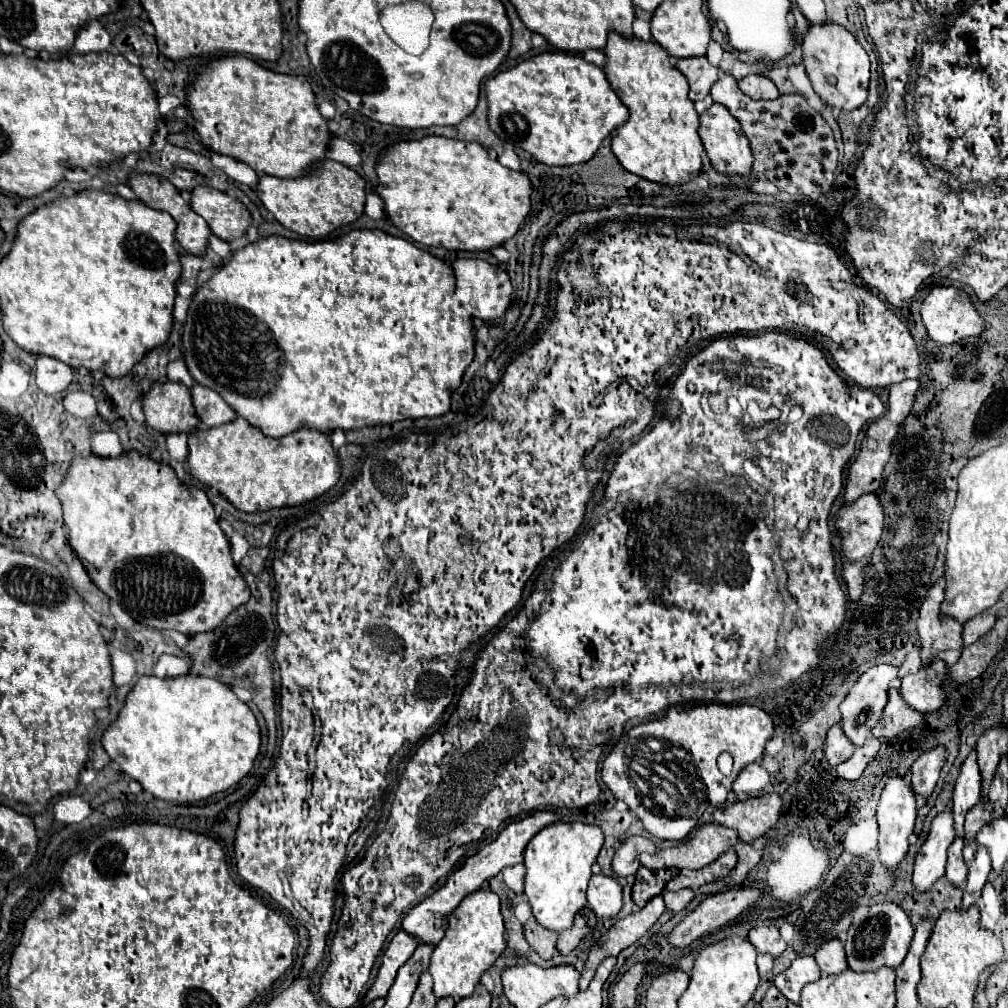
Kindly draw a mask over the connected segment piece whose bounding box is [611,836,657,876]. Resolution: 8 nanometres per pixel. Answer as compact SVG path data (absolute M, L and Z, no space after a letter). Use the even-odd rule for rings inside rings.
M629 836L615 852L613 856L613 872L617 876L631 876L639 870L639 854L641 852L657 852L657 846L653 844L653 840L645 838L645 836Z

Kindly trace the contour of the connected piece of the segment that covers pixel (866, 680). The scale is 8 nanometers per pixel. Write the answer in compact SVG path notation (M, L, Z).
M879 664L869 668L865 674L861 674L857 678L857 682L851 686L849 694L845 696L845 700L841 702L839 710L841 710L841 728L845 732L845 736L855 744L855 746L863 746L863 742L867 740L867 736L871 734L873 724L877 724L877 720L881 718L883 706L887 702L887 690L891 686L891 680L897 678L897 668L889 666L889 664Z

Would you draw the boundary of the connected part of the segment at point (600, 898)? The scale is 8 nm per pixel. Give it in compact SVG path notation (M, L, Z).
M593 874L589 880L589 908L603 918L615 916L623 906L619 882L605 874Z

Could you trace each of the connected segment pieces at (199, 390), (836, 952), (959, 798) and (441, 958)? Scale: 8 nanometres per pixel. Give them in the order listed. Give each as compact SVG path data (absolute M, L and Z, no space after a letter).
M201 384L191 386L191 398L193 398L197 416L205 426L221 426L231 422L237 416L233 408L229 408L229 404L225 404L225 400L221 400L217 392Z
M833 938L825 944L821 944L821 948L817 948L817 952L813 954L821 972L825 974L839 974L847 970L847 958L845 958L845 950L839 938Z
M971 750L965 762L961 764L959 778L953 790L953 816L955 816L955 832L963 836L965 814L981 800L981 770L977 764L977 752Z
M483 888L465 896L465 900L461 900L461 904L447 916L445 936L431 954L429 972L433 976L435 996L465 998L473 994L481 974L493 966L493 962L505 950L505 944L507 940L505 940L505 926L503 926L499 896Z

